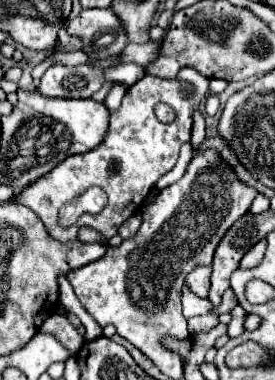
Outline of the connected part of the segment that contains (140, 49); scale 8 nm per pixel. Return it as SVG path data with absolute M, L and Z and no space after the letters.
M155 41L143 43L143 45L133 45L129 43L121 53L121 64L137 63L139 67L149 67L149 63L153 61L153 57L157 57L161 51L161 45Z

